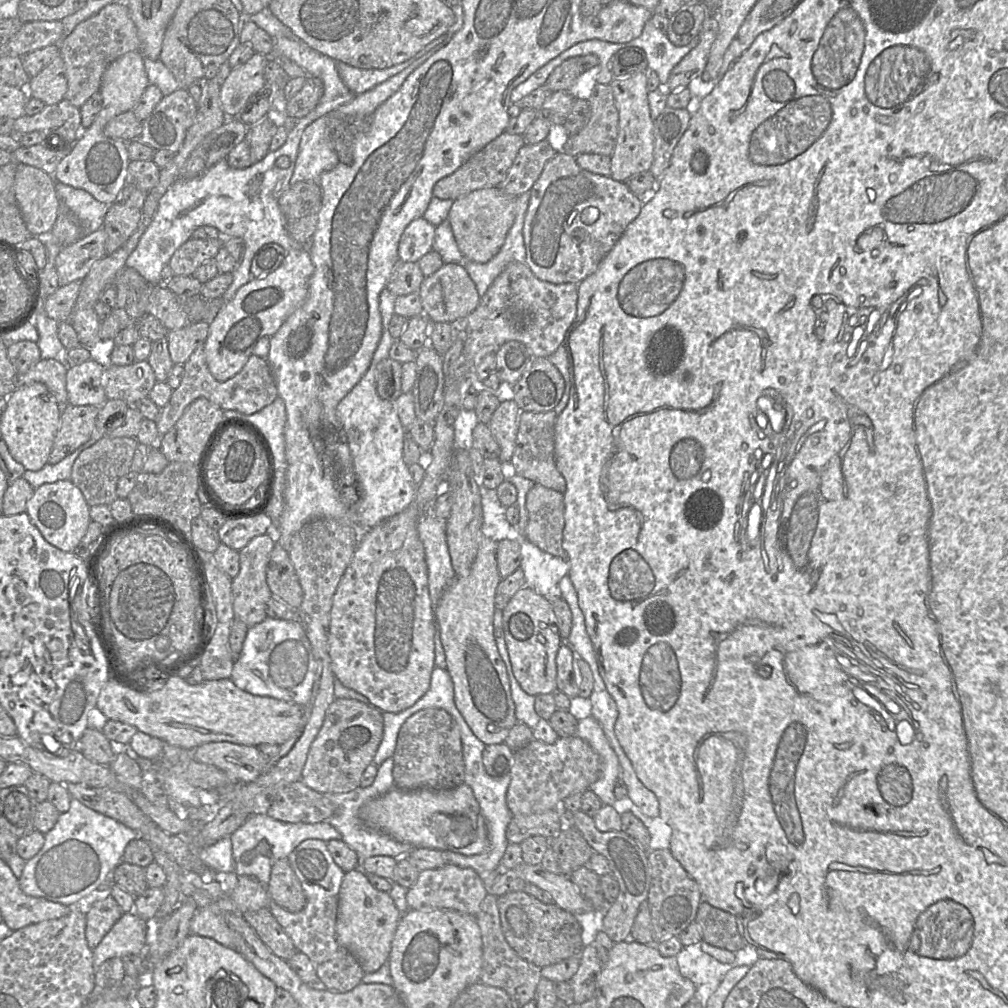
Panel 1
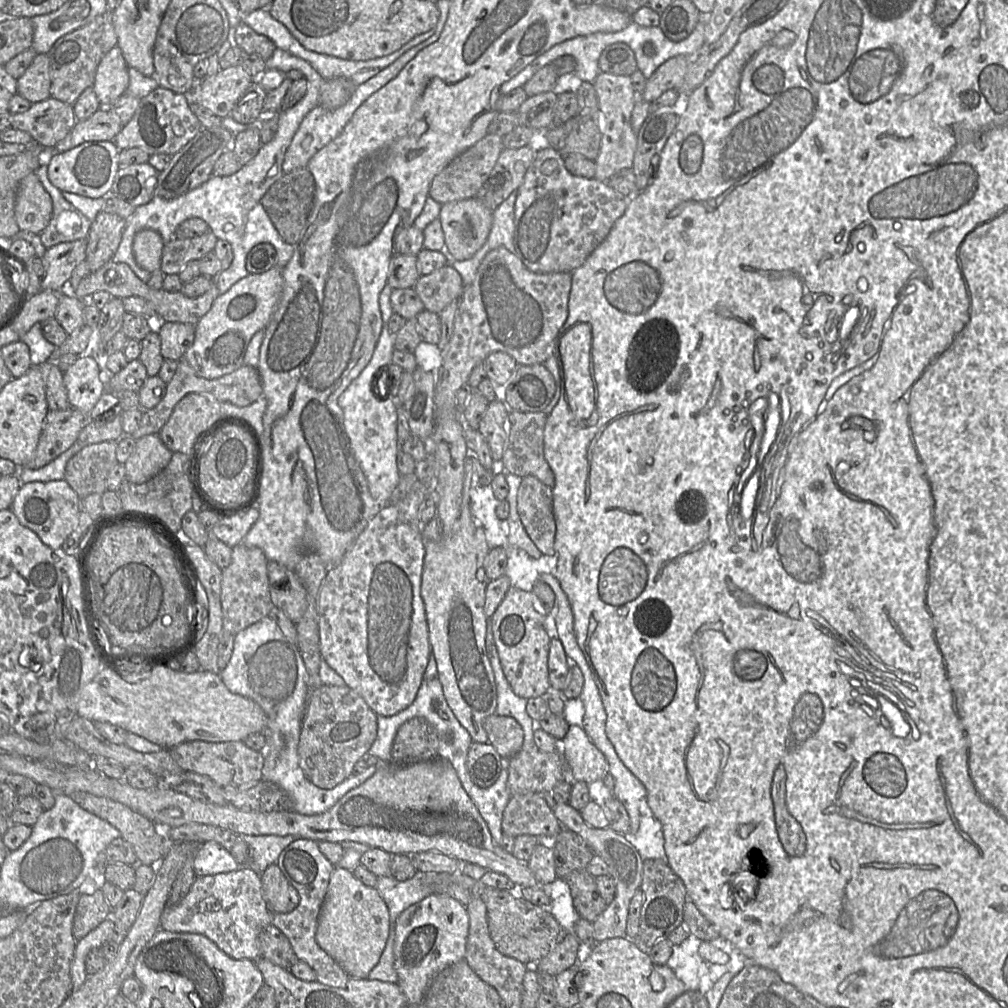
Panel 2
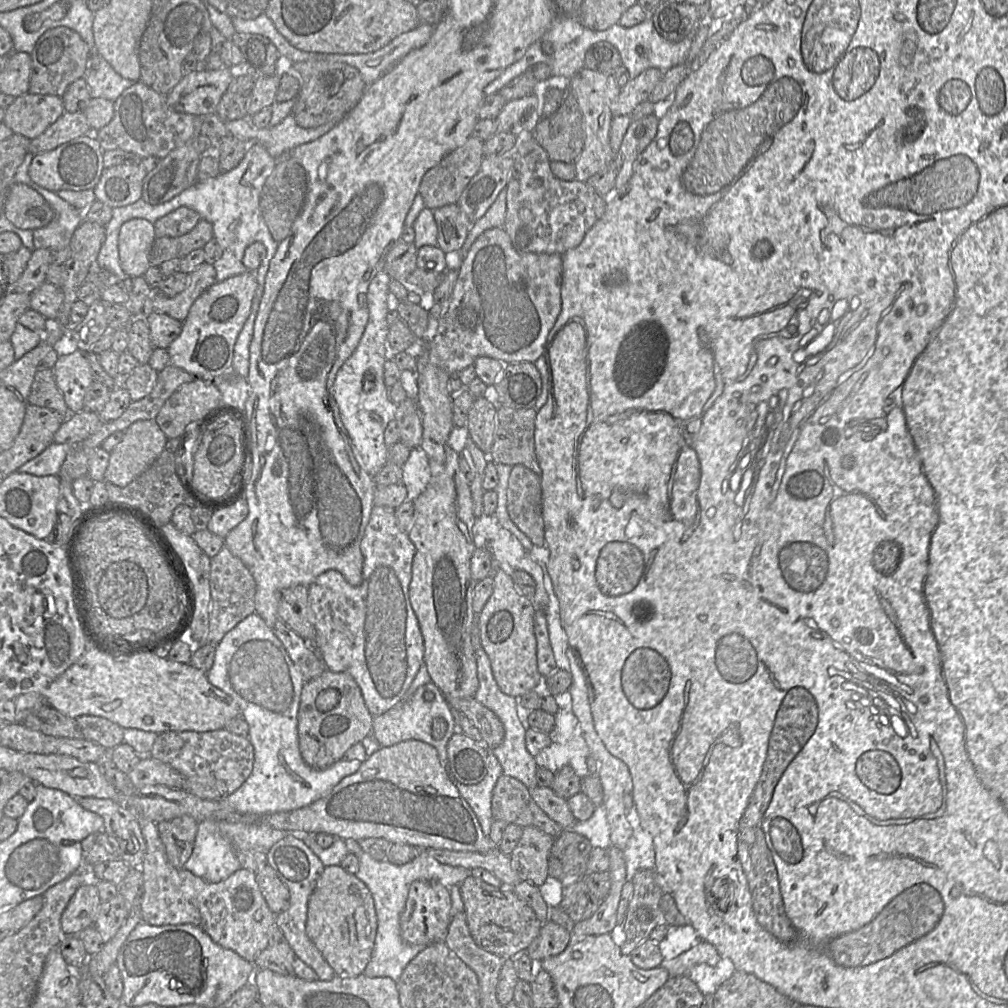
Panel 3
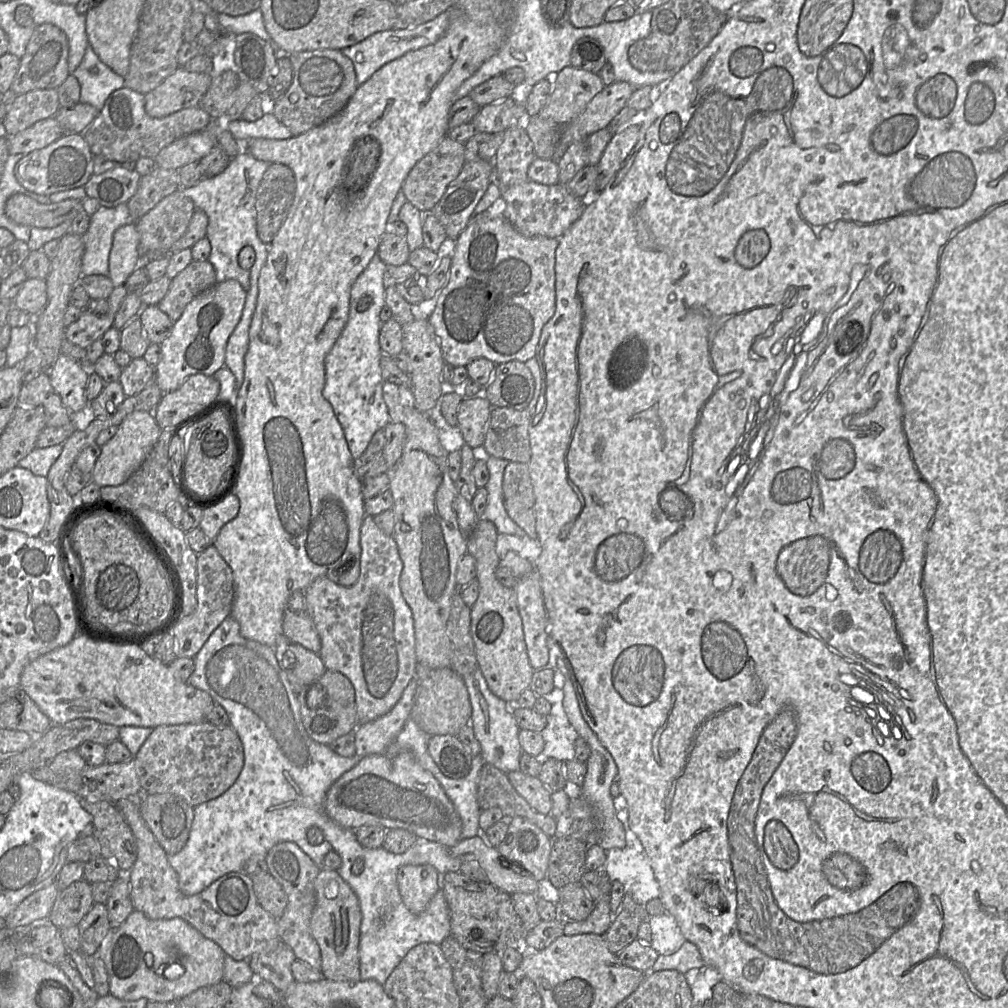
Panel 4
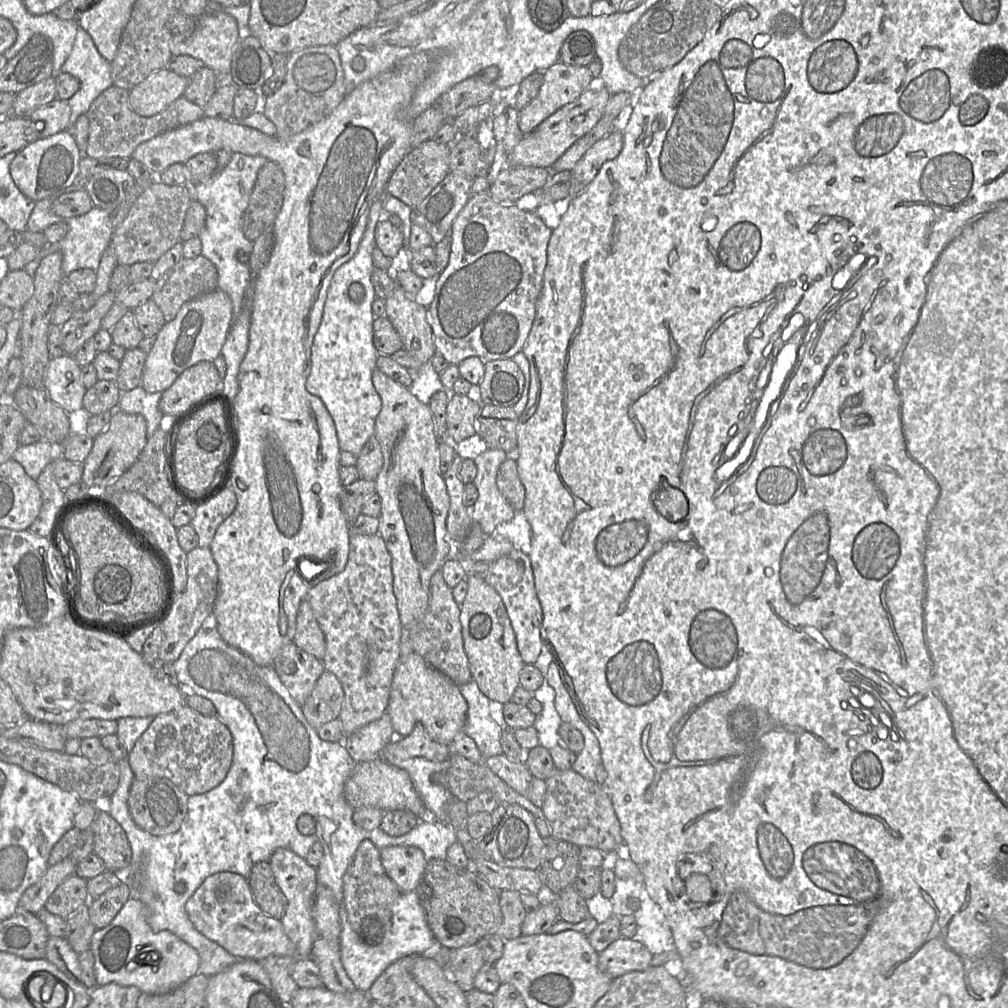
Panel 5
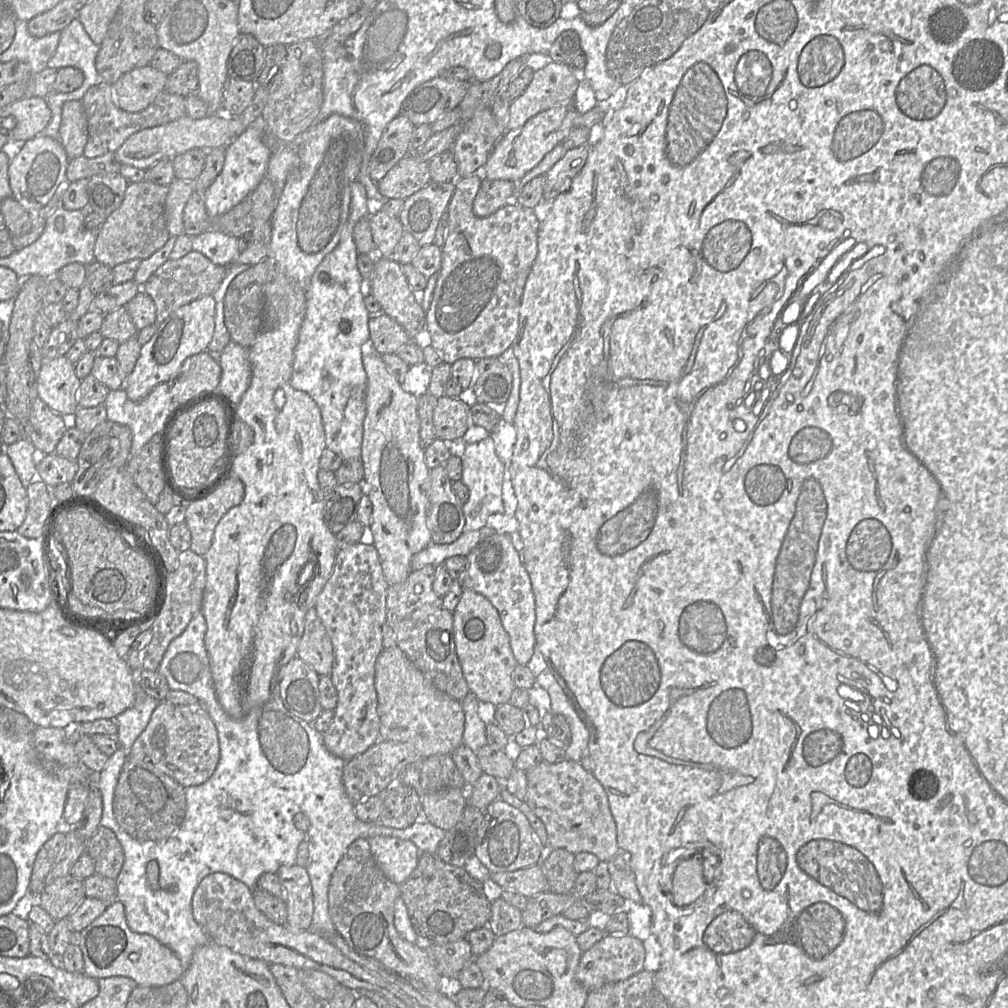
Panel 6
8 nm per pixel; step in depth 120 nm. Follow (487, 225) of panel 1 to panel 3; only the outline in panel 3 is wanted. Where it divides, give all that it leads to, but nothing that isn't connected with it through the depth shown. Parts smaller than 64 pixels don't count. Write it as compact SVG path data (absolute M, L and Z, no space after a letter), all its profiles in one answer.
M457 203L438 207L433 215L438 229L438 247L445 253L461 249L475 222L468 219Z

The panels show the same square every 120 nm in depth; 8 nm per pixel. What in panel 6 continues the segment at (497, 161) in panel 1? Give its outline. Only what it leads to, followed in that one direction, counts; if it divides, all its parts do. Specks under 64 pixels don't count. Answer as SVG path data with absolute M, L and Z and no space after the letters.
M406 155L378 183L378 190L388 199L406 200L431 181L429 161Z

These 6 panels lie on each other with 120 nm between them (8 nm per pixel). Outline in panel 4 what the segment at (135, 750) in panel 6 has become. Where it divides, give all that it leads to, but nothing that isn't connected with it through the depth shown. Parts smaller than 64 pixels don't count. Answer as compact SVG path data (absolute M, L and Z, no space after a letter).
M204 720L195 724L162 725L154 728L134 757L142 795L173 794L193 808L225 793L238 779L244 766L243 744L231 727L217 727Z

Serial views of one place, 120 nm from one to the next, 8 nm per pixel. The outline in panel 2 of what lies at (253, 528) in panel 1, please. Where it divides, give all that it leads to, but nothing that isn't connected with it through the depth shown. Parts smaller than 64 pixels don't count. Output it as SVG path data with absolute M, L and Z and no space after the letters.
M250 505L230 516L220 518L212 528L211 536L216 537L230 547L235 547L243 541L258 518L257 506Z

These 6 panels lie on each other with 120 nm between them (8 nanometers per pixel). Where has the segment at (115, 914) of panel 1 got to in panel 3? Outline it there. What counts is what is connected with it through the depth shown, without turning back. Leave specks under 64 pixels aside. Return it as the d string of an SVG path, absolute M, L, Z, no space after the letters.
M83 884L78 887L61 916L61 927L66 935L77 935L93 926L101 905L97 887Z

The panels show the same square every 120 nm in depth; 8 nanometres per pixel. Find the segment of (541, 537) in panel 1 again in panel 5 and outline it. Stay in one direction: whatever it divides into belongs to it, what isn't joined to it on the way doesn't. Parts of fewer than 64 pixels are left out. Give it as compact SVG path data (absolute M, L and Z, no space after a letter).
M506 459L497 473L497 487L514 511L523 511L525 488L519 478L515 459Z

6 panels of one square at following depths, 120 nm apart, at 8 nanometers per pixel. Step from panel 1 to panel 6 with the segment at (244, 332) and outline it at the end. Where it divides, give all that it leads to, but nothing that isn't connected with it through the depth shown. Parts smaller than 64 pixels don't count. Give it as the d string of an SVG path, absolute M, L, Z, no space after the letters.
M205 296L181 306L158 325L151 339L141 346L134 369L124 381L123 388L130 400L144 399L156 385L167 383L185 359L208 350L215 329L215 307L214 297Z

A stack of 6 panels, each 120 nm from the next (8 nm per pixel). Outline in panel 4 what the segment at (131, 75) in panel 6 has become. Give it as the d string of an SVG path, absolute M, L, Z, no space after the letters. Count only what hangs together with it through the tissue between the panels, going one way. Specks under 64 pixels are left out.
M179 67L155 89L144 94L145 111L150 117L160 118L184 108L200 106L210 84L209 73Z

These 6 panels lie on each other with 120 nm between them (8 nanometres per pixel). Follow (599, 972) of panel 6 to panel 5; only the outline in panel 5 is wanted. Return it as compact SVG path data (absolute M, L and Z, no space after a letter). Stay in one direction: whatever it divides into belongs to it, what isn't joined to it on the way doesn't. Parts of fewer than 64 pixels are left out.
M619 937L599 952L599 968L613 978L647 969L653 954L641 942Z

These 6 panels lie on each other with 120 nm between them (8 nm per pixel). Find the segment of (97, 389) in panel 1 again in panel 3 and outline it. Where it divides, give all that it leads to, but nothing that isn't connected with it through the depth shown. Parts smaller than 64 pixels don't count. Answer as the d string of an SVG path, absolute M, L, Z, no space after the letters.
M82 351L60 355L53 373L71 414L84 411L84 397L95 382L88 360Z

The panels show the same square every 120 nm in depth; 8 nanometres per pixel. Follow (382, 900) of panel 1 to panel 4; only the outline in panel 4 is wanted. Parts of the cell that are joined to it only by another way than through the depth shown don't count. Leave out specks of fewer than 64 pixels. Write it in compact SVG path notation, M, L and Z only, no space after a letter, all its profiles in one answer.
M321 868L315 881L315 907L310 920L311 934L321 953L321 973L333 981L360 980L359 940L362 913L353 889L335 870Z

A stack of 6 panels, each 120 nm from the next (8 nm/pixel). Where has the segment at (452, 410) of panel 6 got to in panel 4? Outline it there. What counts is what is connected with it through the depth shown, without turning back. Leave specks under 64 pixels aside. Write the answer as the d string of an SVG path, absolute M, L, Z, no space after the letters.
M483 395L464 397L458 406L457 426L465 443L472 448L483 446L492 405Z

